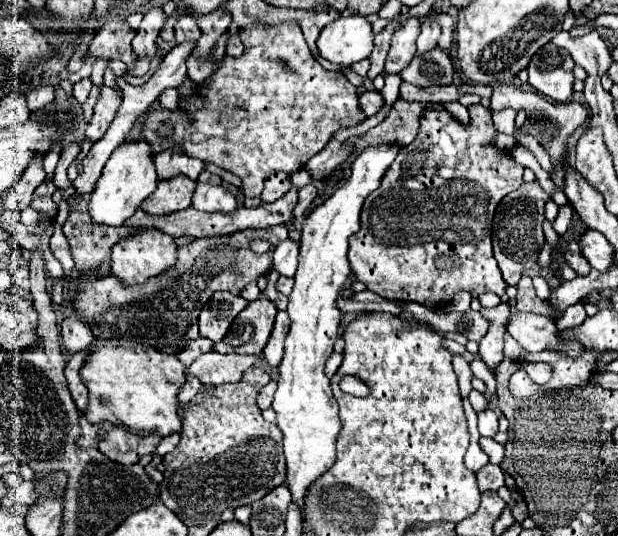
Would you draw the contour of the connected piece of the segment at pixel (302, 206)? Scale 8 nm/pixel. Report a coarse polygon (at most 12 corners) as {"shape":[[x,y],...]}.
{"shape":[[314,184],[300,188],[292,222],[302,220],[308,206],[318,196]]}

